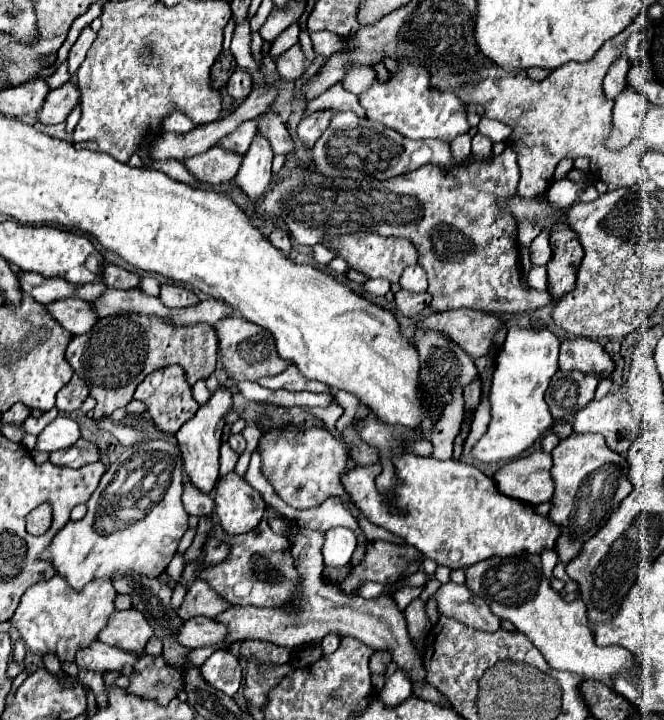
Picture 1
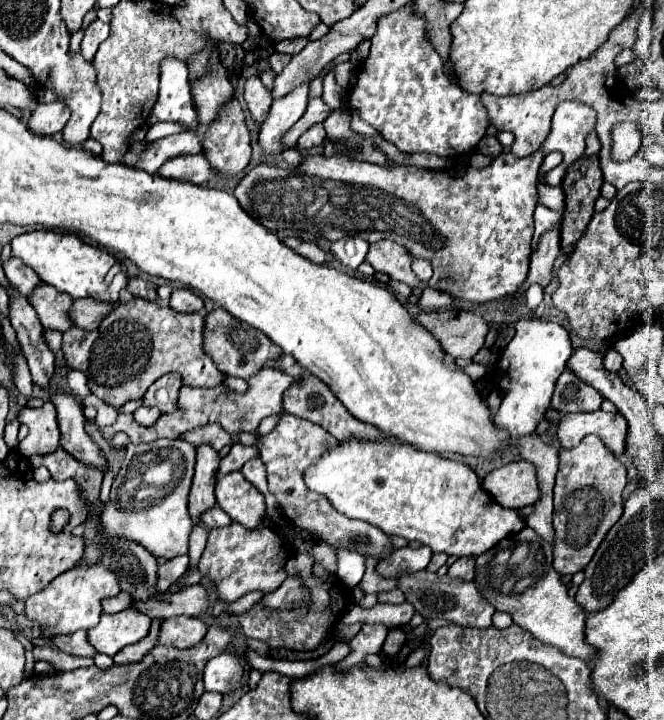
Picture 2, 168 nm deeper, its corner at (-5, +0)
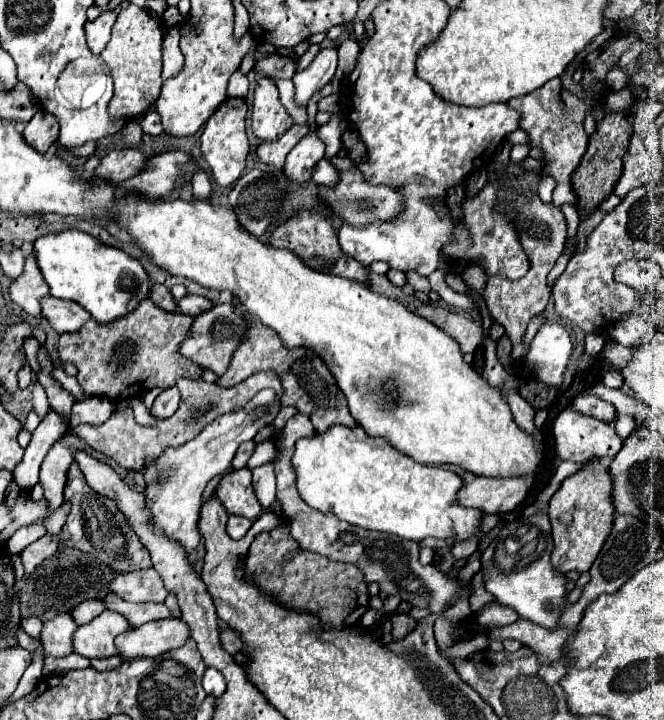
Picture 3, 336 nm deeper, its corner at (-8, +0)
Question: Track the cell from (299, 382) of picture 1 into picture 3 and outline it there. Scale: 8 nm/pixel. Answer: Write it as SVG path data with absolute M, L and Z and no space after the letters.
M271 371L255 373L247 381L241 381L231 389L223 389L217 383L205 383L203 379L179 379L177 387L181 391L179 409L171 417L157 421L153 427L137 425L133 419L133 411L123 409L123 411L113 411L113 415L99 427L79 425L79 427L71 427L71 433L77 435L79 439L83 439L93 451L99 451L99 453L107 455L109 459L113 459L119 467L143 473L147 459L157 459L159 455L163 455L163 451L167 447L181 447L183 443L195 439L195 435L199 435L199 431L203 431L203 427L207 423L211 423L215 417L219 417L223 413L241 409L257 391L271 387L277 393L281 393L281 381Z

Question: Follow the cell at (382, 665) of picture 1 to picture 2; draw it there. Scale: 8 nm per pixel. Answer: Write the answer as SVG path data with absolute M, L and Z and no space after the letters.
M396 627L396 629L390 629L390 633L388 633L386 641L384 641L382 653L384 653L386 657L394 657L394 655L398 655L398 653L402 651L404 643L406 643L406 635L404 635L404 631L398 629L398 627Z

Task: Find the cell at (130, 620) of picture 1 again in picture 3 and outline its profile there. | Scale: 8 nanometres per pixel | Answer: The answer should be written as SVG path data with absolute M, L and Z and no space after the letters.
M103 611L91 623L77 627L73 639L73 653L93 659L117 655L115 637L129 629L127 619L115 611Z

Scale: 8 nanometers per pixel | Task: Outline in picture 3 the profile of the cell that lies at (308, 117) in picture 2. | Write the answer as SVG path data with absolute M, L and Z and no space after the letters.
M293 125L281 139L269 143L269 141L263 141L257 145L257 157L267 163L267 165L273 165L275 169L281 169L283 163L285 163L285 157L287 153L297 145L297 141L301 141L303 137L307 135L307 125Z

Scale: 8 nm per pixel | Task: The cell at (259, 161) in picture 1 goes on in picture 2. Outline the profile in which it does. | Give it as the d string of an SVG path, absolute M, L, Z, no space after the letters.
M300 85L292 93L276 99L272 103L270 113L268 113L266 121L260 125L260 135L258 135L262 153L276 155L286 149L284 135L304 115L306 101L308 101L308 85Z

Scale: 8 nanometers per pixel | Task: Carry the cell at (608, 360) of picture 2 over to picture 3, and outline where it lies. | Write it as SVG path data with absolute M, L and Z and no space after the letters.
M611 371L611 373L605 373L601 383L605 387L611 387L611 389L621 389L623 387L623 379L621 379L621 373L619 371Z

